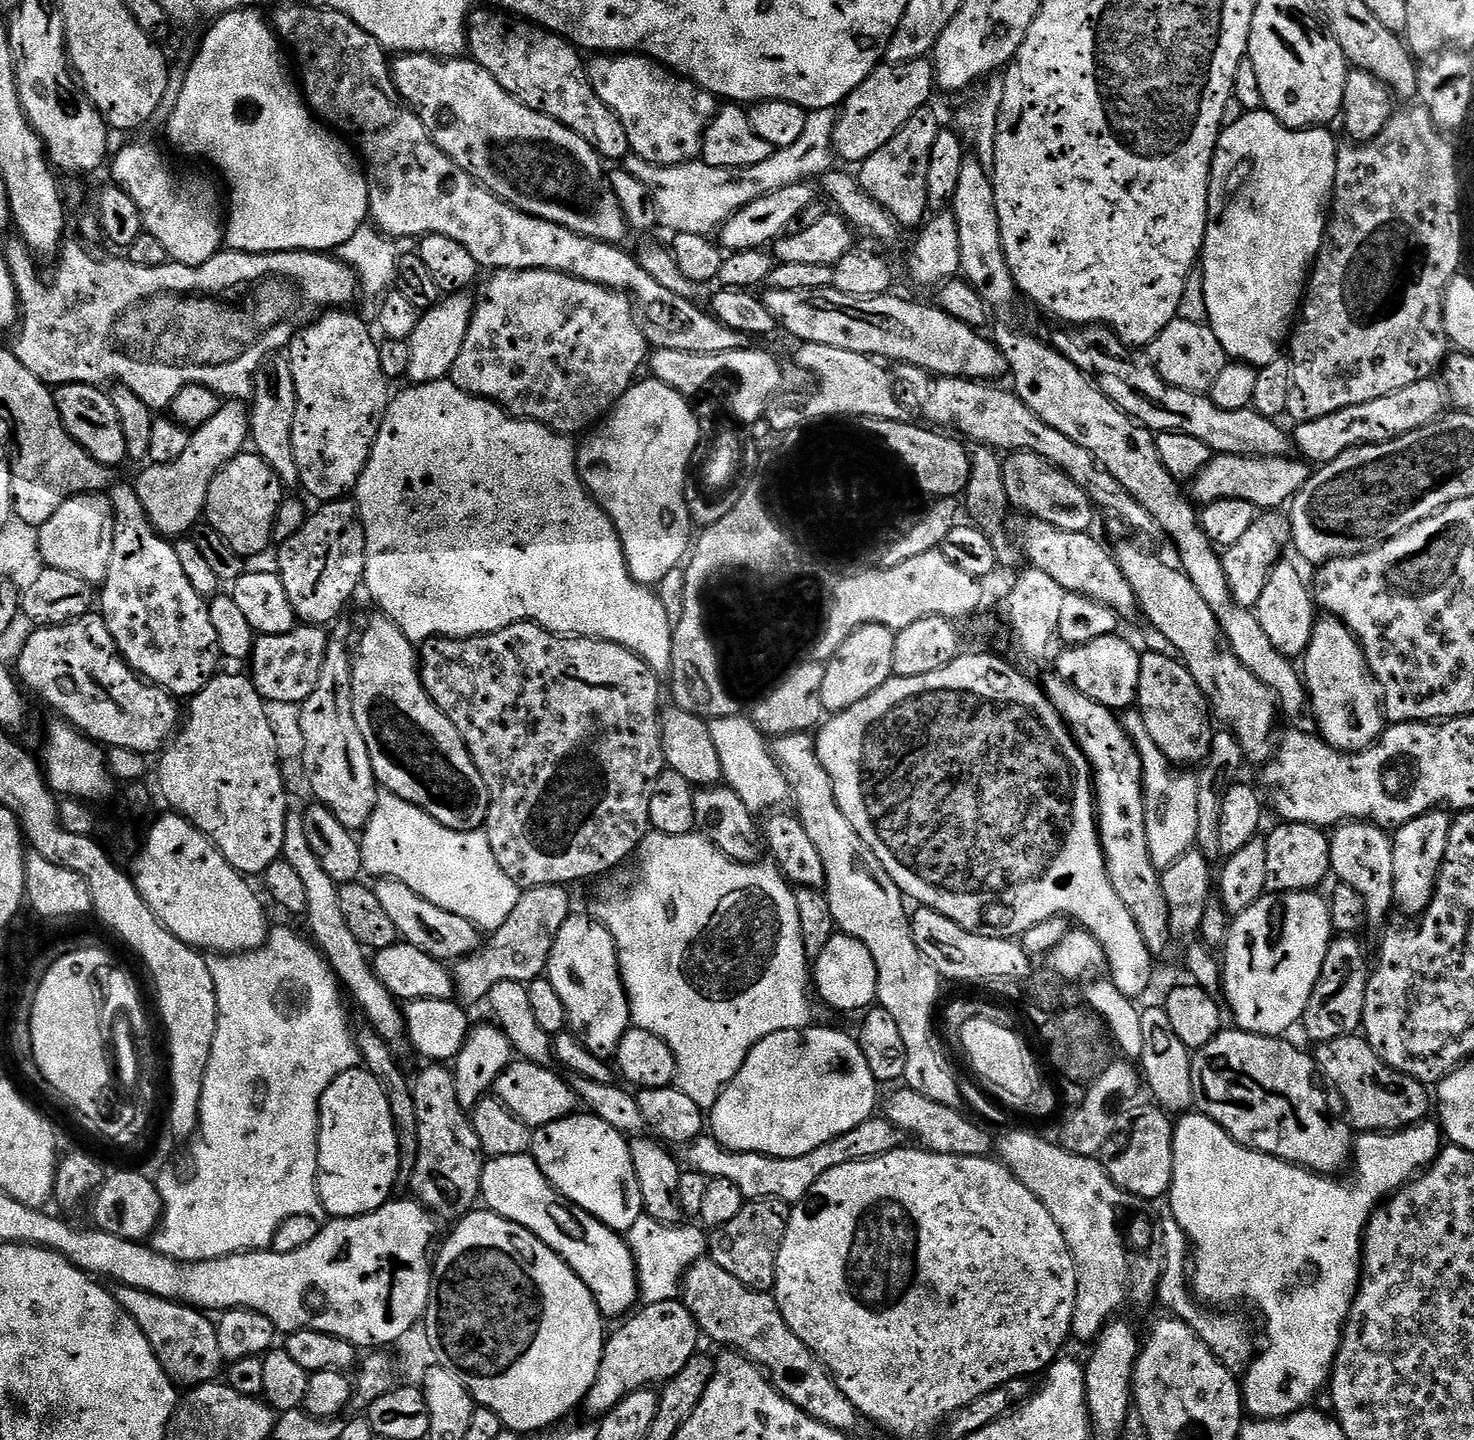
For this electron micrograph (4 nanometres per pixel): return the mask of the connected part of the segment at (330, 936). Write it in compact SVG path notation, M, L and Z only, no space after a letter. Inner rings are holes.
M292 810L288 813L282 859L294 866L300 881L306 886L306 919L308 928L312 931L310 936L316 947L324 953L324 959L328 961L332 973L346 989L347 995L349 992L360 1003L360 1008L368 1019L365 1020L367 1027L374 1029L393 1052L403 1053L403 1048L407 1049L409 1042L401 1001L392 996L386 988L382 978L376 973L369 953L360 945L358 938L354 938L350 925L346 923L346 918L342 915L342 905L338 903L340 885L334 882L334 878L330 878L330 874L326 874L326 870L322 870L320 854L314 847L314 840L303 811Z

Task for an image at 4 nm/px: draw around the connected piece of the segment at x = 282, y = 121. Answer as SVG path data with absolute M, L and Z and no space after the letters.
M241 8L238 12L225 12L223 16L215 17L213 24L216 25L208 33L206 31L203 33L200 41L200 52L190 67L185 86L178 97L178 106L174 107L173 116L167 126L166 138L174 147L181 148L186 155L201 156L202 159L209 160L224 175L224 180L228 183L226 244L231 251L331 253L340 248L342 242L346 242L346 238L351 238L359 228L365 227L370 216L368 210L368 177L357 153L331 127L321 123L302 99L301 89L298 87L293 73L292 76L288 73L289 61L282 51L280 37L277 36L276 29L272 27L266 16L260 13L260 10Z

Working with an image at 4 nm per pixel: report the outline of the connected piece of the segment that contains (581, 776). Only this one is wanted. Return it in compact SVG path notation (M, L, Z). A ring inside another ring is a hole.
M530 621L506 626L497 632L457 638L454 636L435 636L433 640L423 641L418 652L418 671L426 694L458 726L458 734L472 755L474 766L482 774L488 787L488 821L483 831L488 833L490 850L502 866L502 870L521 889L547 884L572 886L575 880L588 880L600 876L611 868L616 868L628 855L635 853L650 831L650 790L654 782L666 771L664 747L660 737L660 680L661 677L638 654L609 640L589 640L586 636L557 636L547 632L542 626Z

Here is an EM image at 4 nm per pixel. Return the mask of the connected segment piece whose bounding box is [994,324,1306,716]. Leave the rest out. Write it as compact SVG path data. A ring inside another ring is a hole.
M1008 324L997 326L994 343L1006 358L1010 380L1016 383L1014 391L1022 398L1022 402L1026 402L1026 406L1030 406L1030 410L1034 410L1034 414L1038 414L1038 418L1042 418L1042 422L1054 426L1054 430L1062 430L1062 434L1066 434L1066 438L1070 438L1072 441L1078 442L1078 446L1090 450L1090 454L1094 454L1094 458L1098 458L1098 462L1102 462L1102 466L1106 466L1106 470L1110 470L1110 474L1114 474L1114 478L1118 478L1118 482L1122 482L1122 486L1126 486L1126 490L1130 490L1130 494L1134 494L1134 498L1150 512L1154 522L1160 527L1161 533L1165 537L1168 535L1176 543L1176 552L1180 555L1179 567L1190 578L1190 582L1194 582L1194 587L1198 589L1198 594L1202 594L1206 606L1210 606L1210 610L1214 610L1216 621L1220 624L1227 647L1236 655L1238 662L1242 662L1242 666L1246 666L1246 670L1250 670L1250 674L1254 674L1254 678L1258 678L1272 691L1272 695L1276 697L1279 711L1283 715L1285 712L1288 716L1298 715L1303 708L1305 711L1306 689L1301 669L1297 665L1295 668L1292 665L1295 663L1289 657L1278 654L1278 650L1274 650L1270 638L1266 638L1265 632L1262 631L1255 611L1234 602L1234 598L1230 594L1230 586L1226 582L1221 557L1218 555L1217 549L1206 538L1206 534L1200 529L1197 505L1189 499L1185 489L1184 492L1180 489L1183 488L1181 481L1175 480L1170 474L1170 470L1166 470L1166 466L1162 466L1162 458L1158 458L1156 436L1149 429L1137 424L1131 416L1127 416L1114 401L1106 398L1106 394L1100 392L1085 372L1078 370L1078 366L1074 366L1074 362L1065 358L1051 343L1043 344L1038 337L1031 336L1028 332L1019 332L1018 329L1011 328Z

